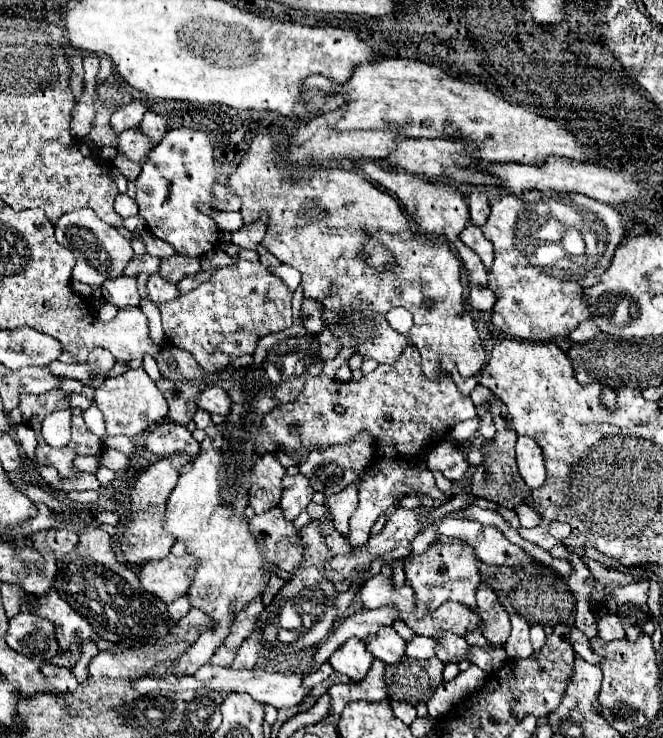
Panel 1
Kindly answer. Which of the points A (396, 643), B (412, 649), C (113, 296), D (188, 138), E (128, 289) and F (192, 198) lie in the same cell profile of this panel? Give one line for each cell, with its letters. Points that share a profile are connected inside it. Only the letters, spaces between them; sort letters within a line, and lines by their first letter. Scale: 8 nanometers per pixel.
A
B
C E
D F

